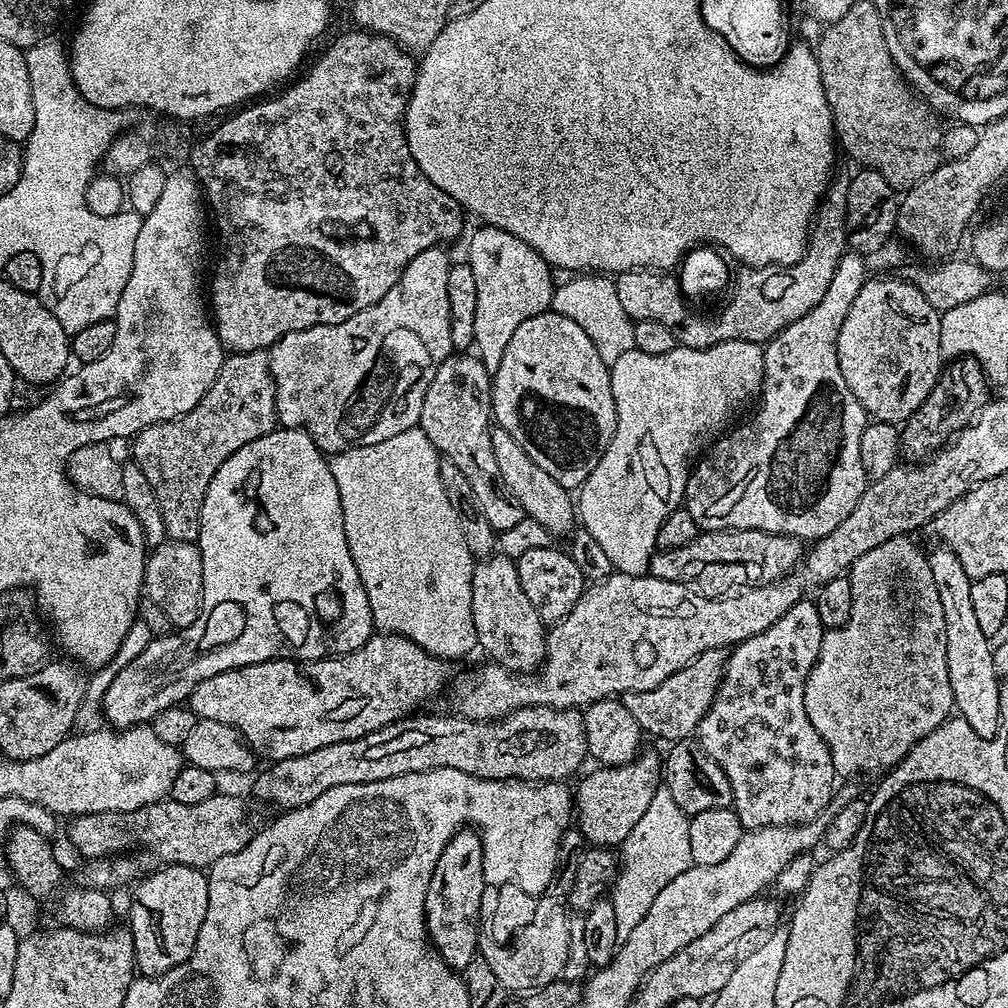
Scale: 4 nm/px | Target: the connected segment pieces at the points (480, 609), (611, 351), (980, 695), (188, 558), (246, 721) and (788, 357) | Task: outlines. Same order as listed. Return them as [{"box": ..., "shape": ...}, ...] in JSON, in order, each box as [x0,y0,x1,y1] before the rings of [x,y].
[{"box":[472,554,546,674],"shape":[[[493,554],[483,557],[472,569],[472,621],[477,645],[489,661],[501,664],[510,672],[532,674],[544,663],[546,625],[538,618],[530,598],[518,582],[518,570],[513,557]]]},{"box":[551,274,634,365],"shape":[[[576,274],[552,294],[551,311],[578,322],[586,330],[586,338],[594,342],[594,350],[602,354],[602,362],[612,365],[622,354],[634,349],[634,322],[618,303],[615,279],[608,274]]]},{"box":[927,544,1000,740],"shape":[[[936,544],[927,553],[934,586],[941,599],[942,614],[946,623],[947,669],[950,673],[952,702],[959,719],[970,722],[970,730],[984,740],[996,736],[1000,729],[1000,674],[990,644],[991,639],[979,627],[978,618],[971,602],[972,580],[958,561],[951,548]]]},{"box":[143,539,202,629],"shape":[[[165,539],[147,553],[144,561],[143,595],[154,606],[166,610],[177,629],[189,628],[200,612],[202,602],[202,554],[196,544]]]},{"box":[186,634,449,758],"shape":[[[374,634],[366,641],[358,650],[348,652],[344,656],[335,658],[325,658],[323,660],[267,660],[266,662],[258,662],[250,666],[242,666],[241,668],[231,668],[225,672],[214,674],[214,678],[206,678],[206,682],[198,682],[198,686],[194,686],[194,690],[186,701],[187,707],[202,720],[210,722],[226,722],[226,726],[234,726],[244,735],[244,740],[248,743],[249,748],[256,753],[257,757],[272,756],[268,758],[283,758],[286,756],[301,756],[302,754],[310,754],[310,750],[318,750],[322,746],[330,746],[334,742],[346,742],[354,738],[362,738],[366,734],[370,734],[374,730],[378,730],[382,726],[394,723],[395,720],[402,720],[405,716],[411,716],[417,711],[419,704],[424,704],[427,700],[432,700],[440,691],[445,691],[446,685],[449,683],[448,668],[449,661],[441,660],[438,656],[431,656],[426,650],[422,650],[414,642],[410,642],[404,636],[393,636],[391,634]]]},{"box":[683,250,870,542],"shape":[[[851,250],[845,252],[843,258],[838,262],[838,270],[834,270],[834,278],[831,280],[829,288],[826,289],[826,298],[822,298],[822,302],[818,302],[818,306],[814,306],[814,310],[810,310],[810,314],[802,314],[802,318],[798,318],[798,322],[790,322],[790,326],[786,326],[786,330],[782,330],[774,339],[763,345],[764,383],[762,395],[759,397],[759,400],[761,399],[760,409],[753,414],[749,424],[744,424],[741,428],[733,427],[727,434],[721,435],[695,461],[694,467],[688,474],[683,507],[687,508],[690,518],[694,518],[694,522],[702,530],[717,532],[723,528],[749,528],[750,530],[773,532],[775,536],[794,536],[801,542],[815,542],[821,540],[826,534],[830,534],[830,530],[834,530],[834,526],[838,526],[838,522],[842,522],[842,518],[846,518],[846,514],[850,514],[850,510],[854,510],[854,506],[858,506],[858,498],[862,498],[866,487],[866,477],[859,454],[859,442],[864,427],[870,422],[870,417],[865,412],[862,402],[850,392],[849,386],[846,386],[842,371],[839,369],[836,339],[842,329],[842,322],[846,318],[850,304],[854,302],[854,298],[858,297],[858,292],[869,275],[864,262],[866,260],[863,255]]]}]

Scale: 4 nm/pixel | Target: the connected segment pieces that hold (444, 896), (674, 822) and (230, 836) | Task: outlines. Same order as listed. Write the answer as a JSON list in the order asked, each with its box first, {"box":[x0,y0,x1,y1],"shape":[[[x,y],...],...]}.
[{"box":[424,826,484,970],"shape":[[[462,826],[452,835],[450,842],[446,842],[434,866],[424,903],[424,925],[428,927],[428,939],[436,953],[453,970],[463,970],[477,955],[478,943],[482,938],[479,902],[484,886],[484,851],[479,831],[472,826]]]},{"box":[610,786,691,940],"shape":[[[661,786],[654,790],[654,798],[650,798],[650,806],[641,820],[635,824],[634,830],[622,845],[622,863],[616,873],[616,883],[610,889],[610,899],[614,906],[614,918],[618,926],[618,938],[627,940],[630,930],[646,918],[646,910],[650,910],[650,902],[658,898],[662,886],[682,874],[682,870],[691,868],[690,858],[690,817],[674,802],[670,790]]]},{"box":[68,794,258,870],"shape":[[[217,794],[206,798],[206,802],[198,802],[194,806],[186,806],[186,802],[174,802],[165,798],[156,804],[139,808],[137,812],[95,812],[89,816],[78,816],[71,821],[68,836],[72,844],[80,848],[84,858],[111,858],[125,850],[132,850],[135,844],[144,844],[143,851],[149,857],[160,859],[161,865],[181,864],[191,868],[207,870],[218,858],[226,858],[226,854],[238,854],[251,842],[258,831],[258,823],[248,813],[248,808],[236,796]]]}]

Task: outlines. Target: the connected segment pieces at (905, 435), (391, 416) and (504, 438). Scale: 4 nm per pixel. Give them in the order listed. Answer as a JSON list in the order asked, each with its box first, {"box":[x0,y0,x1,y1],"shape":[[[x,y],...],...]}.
[{"box":[900,356,990,462],"shape":[[[962,356],[951,361],[943,369],[936,385],[930,390],[926,402],[909,420],[903,421],[900,434],[900,450],[908,462],[923,462],[936,455],[945,444],[967,428],[979,412],[989,403],[990,385],[984,374],[984,367],[973,356]]]},{"box":[267,247,453,454],"shape":[[[443,247],[422,250],[414,262],[402,270],[400,281],[378,302],[358,310],[346,322],[310,326],[277,338],[267,349],[268,365],[276,384],[276,418],[279,427],[300,428],[325,454],[348,448],[374,446],[410,430],[420,423],[422,402],[438,366],[453,355],[450,342],[450,298],[446,298],[446,274],[450,259]]]},{"box":[491,427,578,538],"shape":[[[493,427],[491,438],[494,459],[498,462],[502,482],[505,489],[512,492],[516,501],[522,506],[524,515],[534,518],[534,522],[544,526],[552,537],[560,538],[564,535],[567,537],[578,524],[573,497],[572,500],[568,497],[571,496],[569,489],[554,482],[554,478],[550,478],[550,474],[546,474],[546,470],[542,470],[542,466],[538,466],[538,462],[534,462],[534,458],[530,458],[530,454],[526,454],[526,450],[522,450],[522,446],[518,446],[515,438],[506,434],[504,428]]]}]

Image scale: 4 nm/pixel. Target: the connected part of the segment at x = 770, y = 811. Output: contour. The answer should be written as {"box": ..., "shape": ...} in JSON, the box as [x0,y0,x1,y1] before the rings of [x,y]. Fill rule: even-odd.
{"box":[698,602,838,830],"shape":[[[801,602],[796,607],[790,609],[781,620],[774,622],[774,626],[770,626],[770,630],[766,630],[749,640],[743,640],[741,644],[737,644],[731,649],[728,665],[724,667],[724,677],[720,683],[718,694],[714,698],[710,710],[706,710],[706,714],[700,723],[698,742],[702,746],[702,750],[706,750],[706,754],[710,754],[710,758],[714,758],[714,762],[718,762],[718,766],[722,766],[726,778],[730,778],[732,807],[736,809],[741,829],[751,830],[754,828],[765,828],[766,826],[809,824],[810,821],[817,819],[821,815],[820,811],[824,807],[827,809],[831,805],[834,789],[838,784],[838,773],[826,742],[818,734],[818,730],[814,730],[814,726],[810,726],[810,718],[806,718],[806,706],[804,705],[806,678],[818,658],[818,650],[822,646],[822,638],[825,631],[822,618],[818,618],[818,610],[815,603]]]}

